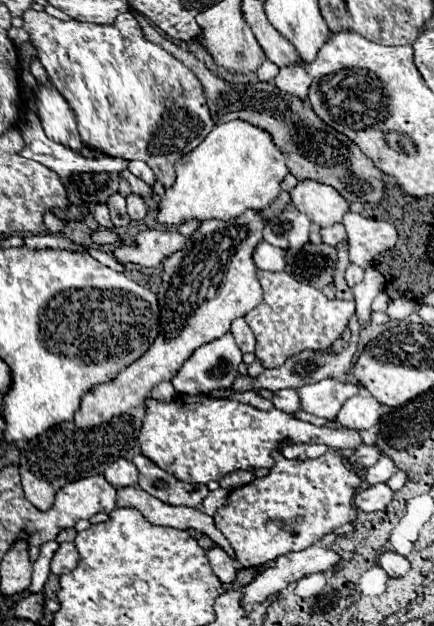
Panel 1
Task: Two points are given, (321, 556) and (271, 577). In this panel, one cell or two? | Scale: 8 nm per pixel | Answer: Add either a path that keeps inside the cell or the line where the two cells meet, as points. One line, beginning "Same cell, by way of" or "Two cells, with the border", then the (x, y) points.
Same cell, by way of (296, 565)

